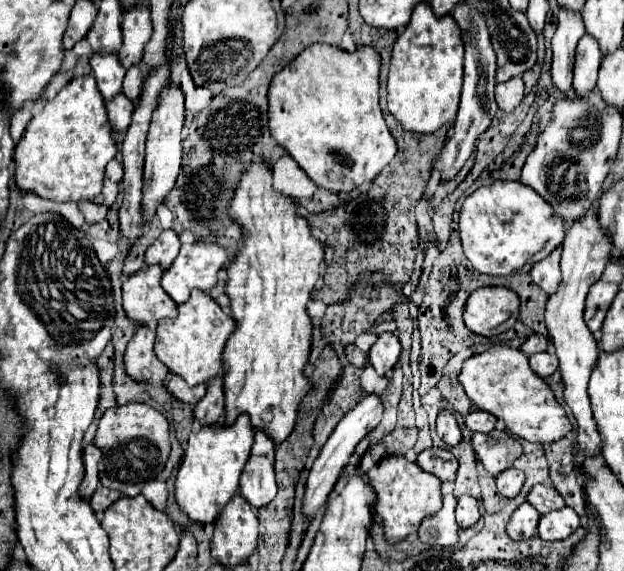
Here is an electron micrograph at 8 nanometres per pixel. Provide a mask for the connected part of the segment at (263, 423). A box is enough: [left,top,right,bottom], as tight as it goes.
[223,159,323,443]

